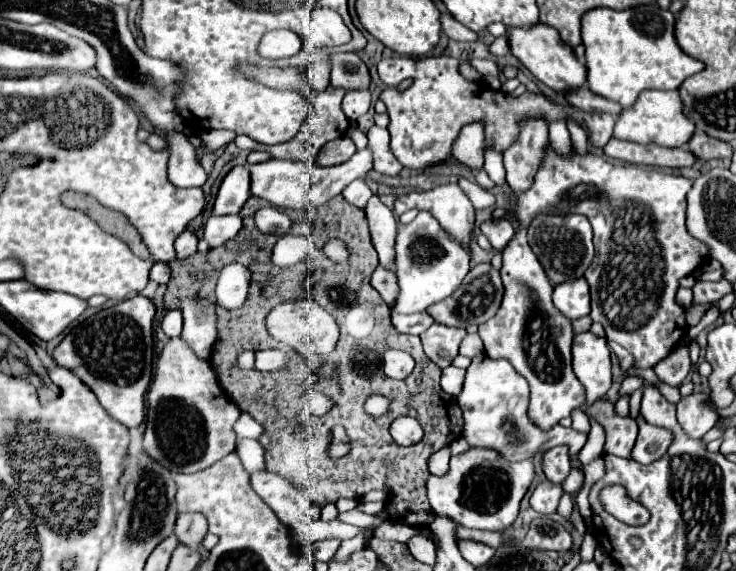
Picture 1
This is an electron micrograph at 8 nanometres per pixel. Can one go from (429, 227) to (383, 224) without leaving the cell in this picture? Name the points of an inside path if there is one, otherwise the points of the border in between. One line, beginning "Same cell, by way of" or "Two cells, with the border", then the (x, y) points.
Two cells, with the border (396, 273), (396, 266), (394, 265), (394, 261), (396, 260), (394, 243), (399, 224)

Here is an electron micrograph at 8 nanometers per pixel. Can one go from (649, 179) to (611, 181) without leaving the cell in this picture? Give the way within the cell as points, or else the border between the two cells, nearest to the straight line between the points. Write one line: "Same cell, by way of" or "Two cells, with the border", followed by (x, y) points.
Same cell, by way of (630, 183)

